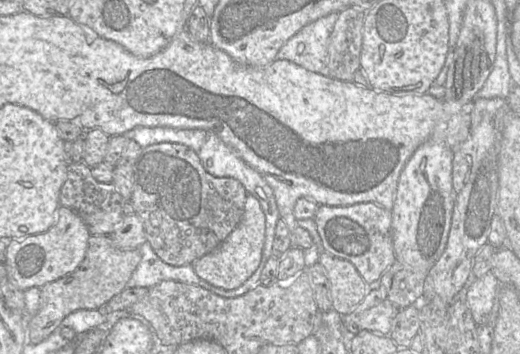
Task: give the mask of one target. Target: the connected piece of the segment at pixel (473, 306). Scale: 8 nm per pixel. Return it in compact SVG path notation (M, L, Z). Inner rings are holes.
M488 272L484 276L476 278L467 289L466 304L477 325L487 322L499 285L498 279L491 272Z

